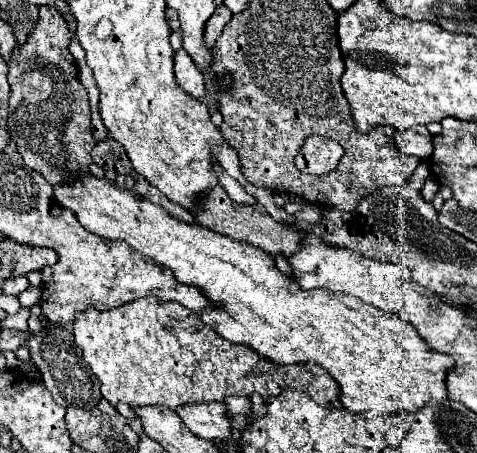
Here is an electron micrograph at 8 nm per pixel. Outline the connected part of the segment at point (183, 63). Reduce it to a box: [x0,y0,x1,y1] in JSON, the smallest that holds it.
[175,48,207,100]

